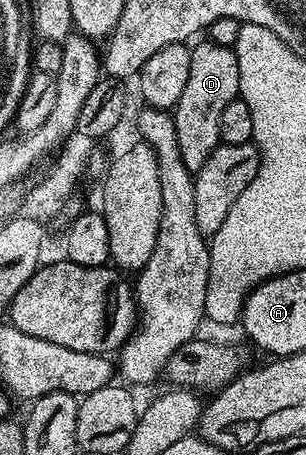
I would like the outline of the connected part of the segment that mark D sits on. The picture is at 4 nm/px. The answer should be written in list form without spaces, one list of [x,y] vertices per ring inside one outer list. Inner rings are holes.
[[[203,39],[191,48],[192,68],[188,70],[188,87],[184,95],[174,104],[172,116],[176,127],[176,143],[180,147],[180,159],[191,175],[204,167],[208,155],[220,143],[220,114],[228,103],[239,100],[240,63],[233,48],[217,45],[212,40]]]

